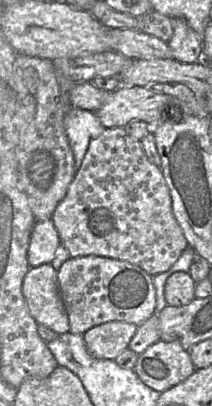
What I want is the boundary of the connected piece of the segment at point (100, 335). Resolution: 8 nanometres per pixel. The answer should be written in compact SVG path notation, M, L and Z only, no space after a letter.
M111 321L86 331L83 340L88 353L96 359L114 360L129 348L138 326L123 321Z

